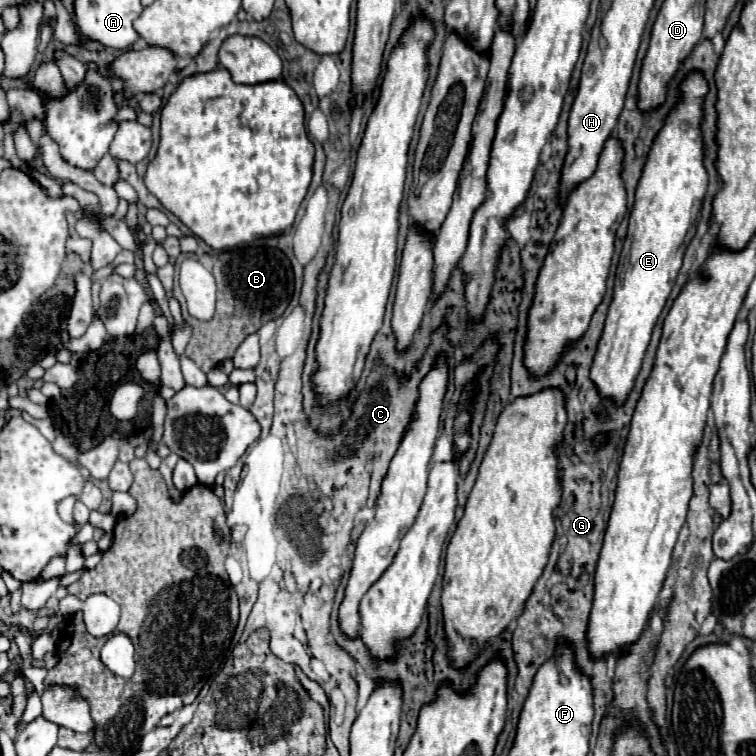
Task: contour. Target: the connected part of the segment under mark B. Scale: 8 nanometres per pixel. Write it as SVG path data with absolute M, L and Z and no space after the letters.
M254 241L248 245L240 245L232 251L224 251L218 255L194 255L206 269L214 273L218 279L220 295L216 303L216 313L210 321L198 321L190 317L184 295L178 287L178 275L174 277L174 295L182 305L182 317L186 323L192 325L192 339L186 347L186 355L204 371L208 373L220 361L232 359L238 345L252 333L256 333L264 323L278 319L294 293L294 273L290 267L288 257L276 249L266 245L264 241Z

